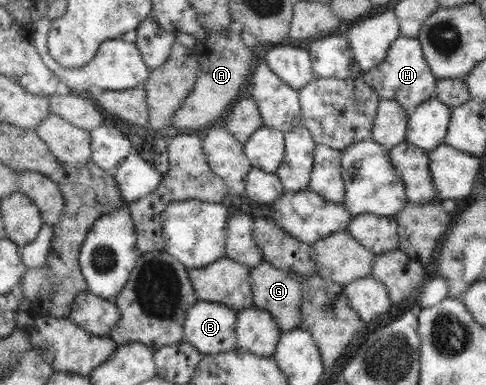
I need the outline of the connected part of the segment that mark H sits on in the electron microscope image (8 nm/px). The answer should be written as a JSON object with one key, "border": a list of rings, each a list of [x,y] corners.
{"border":[[[400,36],[390,46],[382,63],[363,73],[361,77],[364,83],[377,93],[379,100],[396,101],[407,116],[410,116],[420,103],[436,97],[437,79],[425,61],[417,38]]]}

